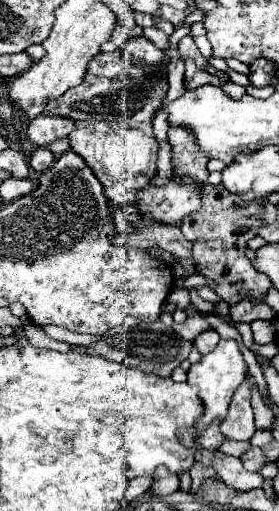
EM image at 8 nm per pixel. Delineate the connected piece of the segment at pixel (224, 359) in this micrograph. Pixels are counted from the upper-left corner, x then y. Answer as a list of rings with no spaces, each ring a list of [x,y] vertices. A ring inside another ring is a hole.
[[[221,338],[213,352],[205,354],[197,364],[193,364],[189,368],[189,372],[187,372],[187,384],[199,388],[199,398],[205,404],[205,414],[197,422],[199,430],[203,430],[205,426],[209,426],[215,418],[225,418],[229,402],[231,402],[231,396],[237,390],[237,386],[245,380],[245,376],[247,376],[247,364],[243,360],[243,354],[241,354],[241,348],[239,348],[237,340],[233,340],[233,338],[229,338],[229,340]]]

